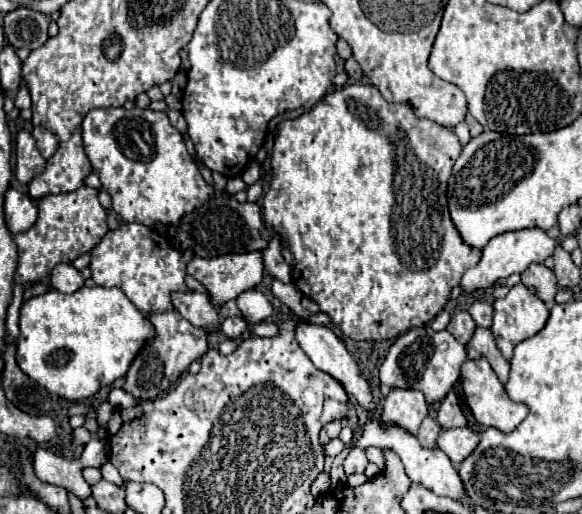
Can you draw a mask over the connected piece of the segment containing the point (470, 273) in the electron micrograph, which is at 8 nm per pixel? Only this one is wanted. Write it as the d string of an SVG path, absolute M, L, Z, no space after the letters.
M521 229L521 231L509 231L501 233L499 237L493 237L485 247L479 263L465 271L461 277L461 289L463 293L475 293L479 289L487 289L495 285L497 281L507 279L513 273L523 273L531 263L543 263L547 257L555 251L555 239L551 239L543 229Z

